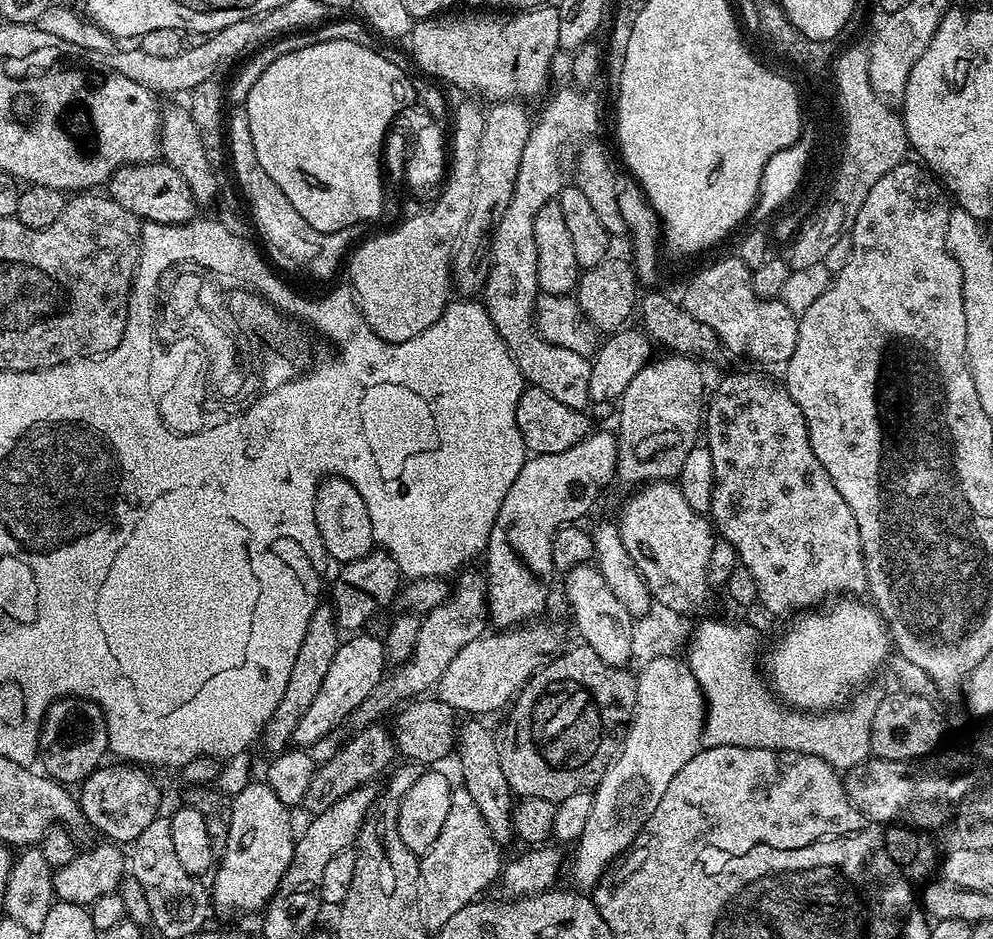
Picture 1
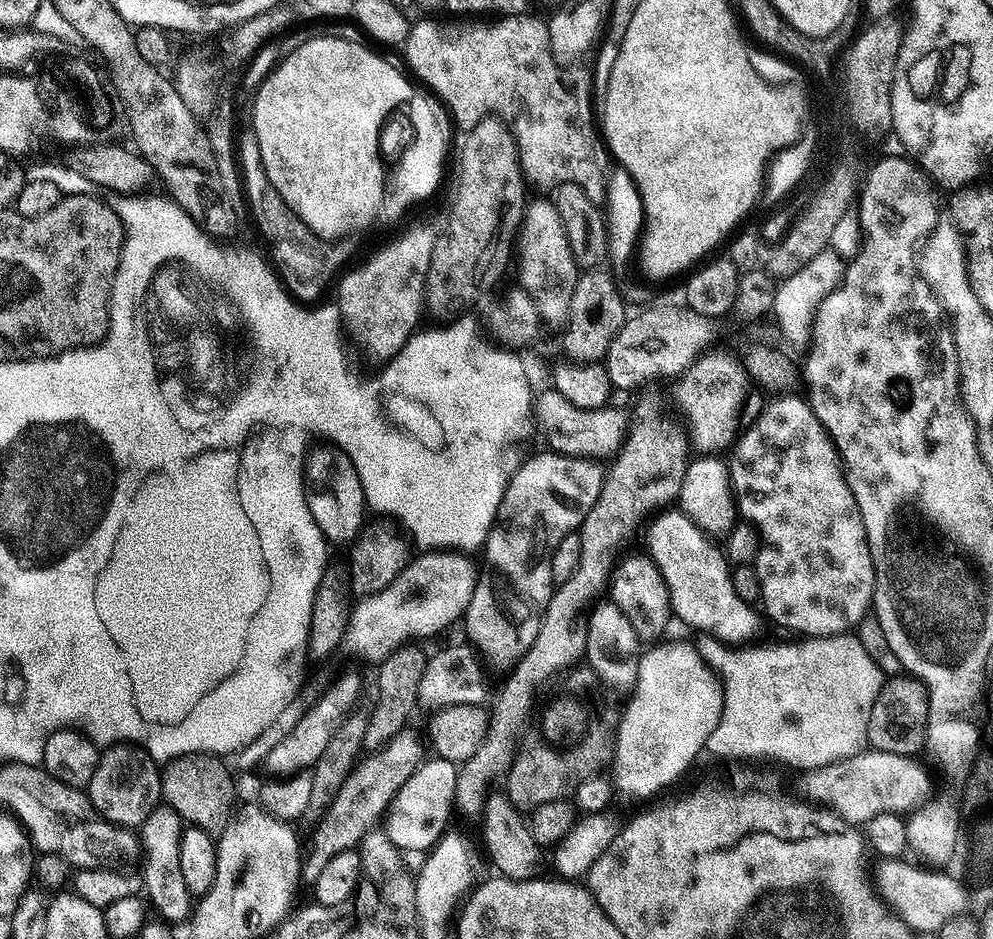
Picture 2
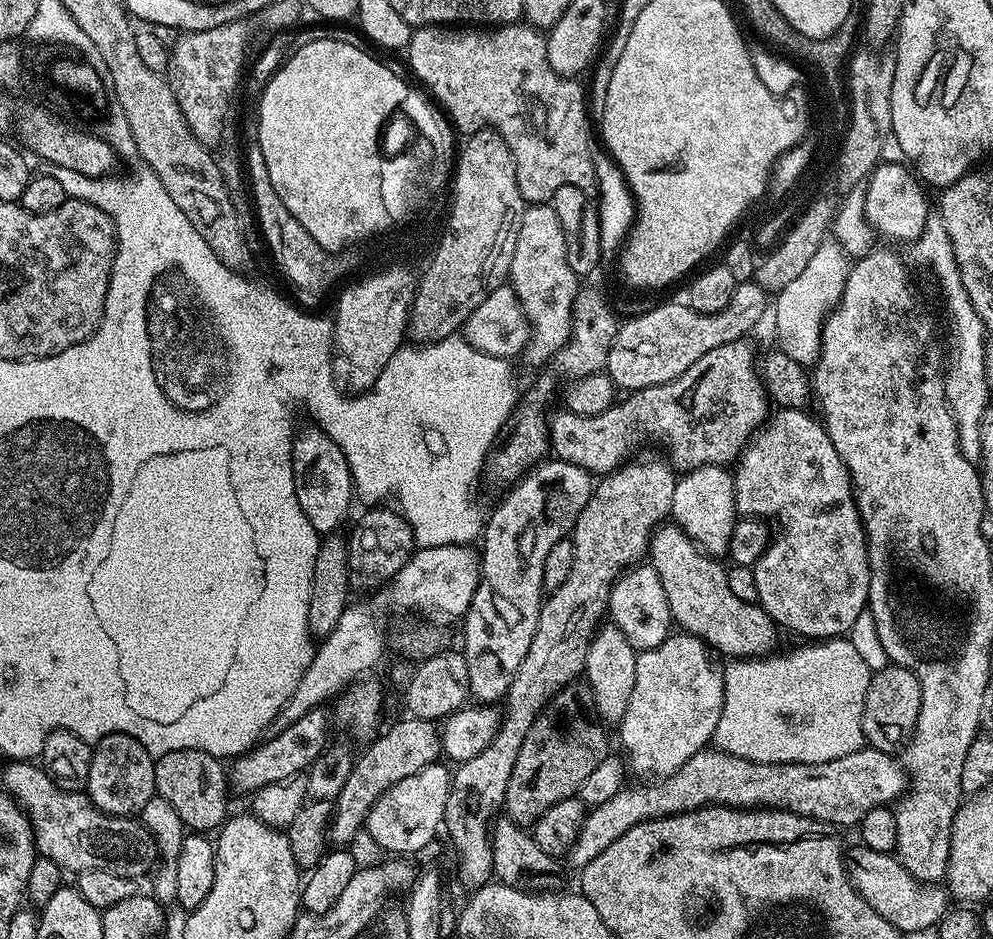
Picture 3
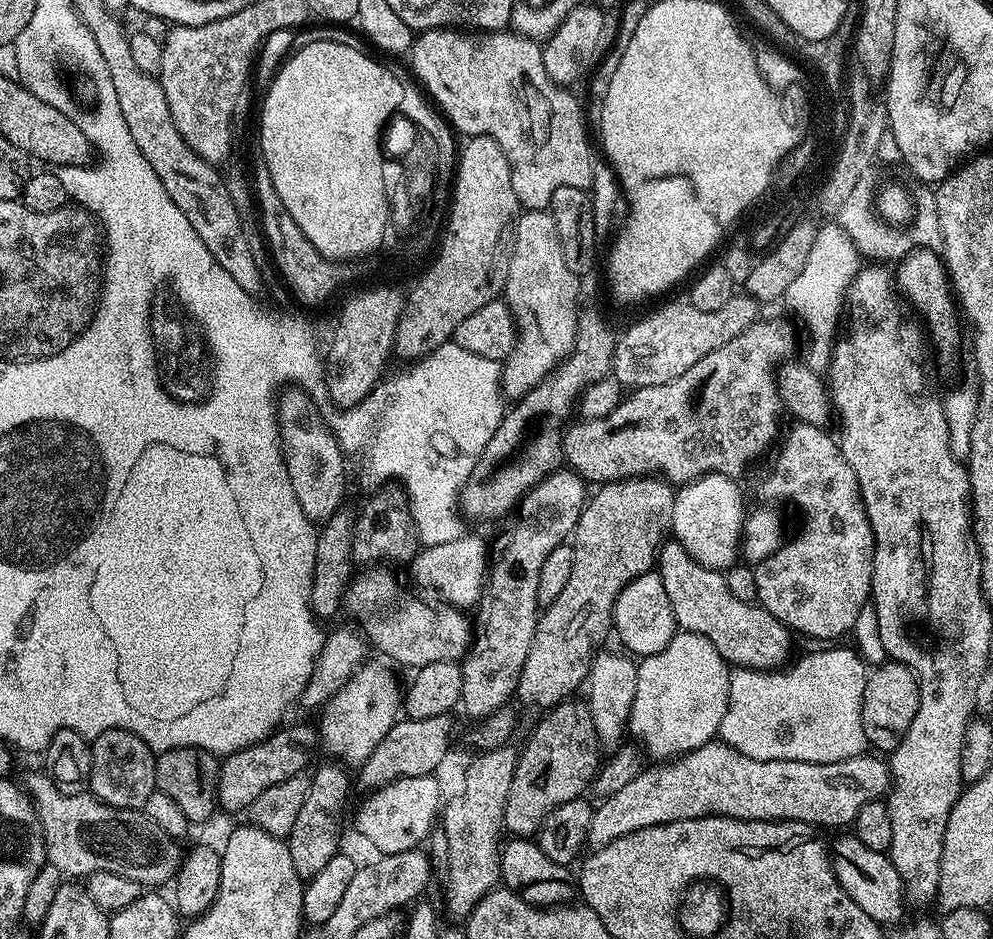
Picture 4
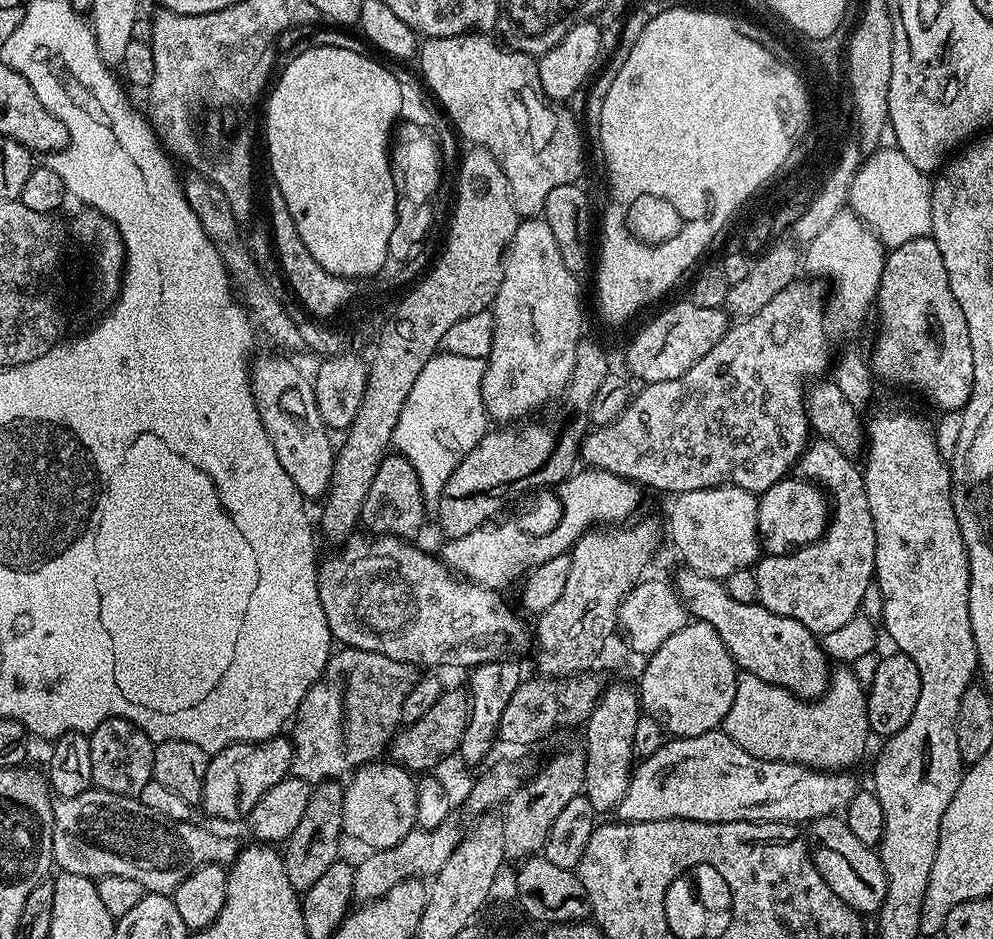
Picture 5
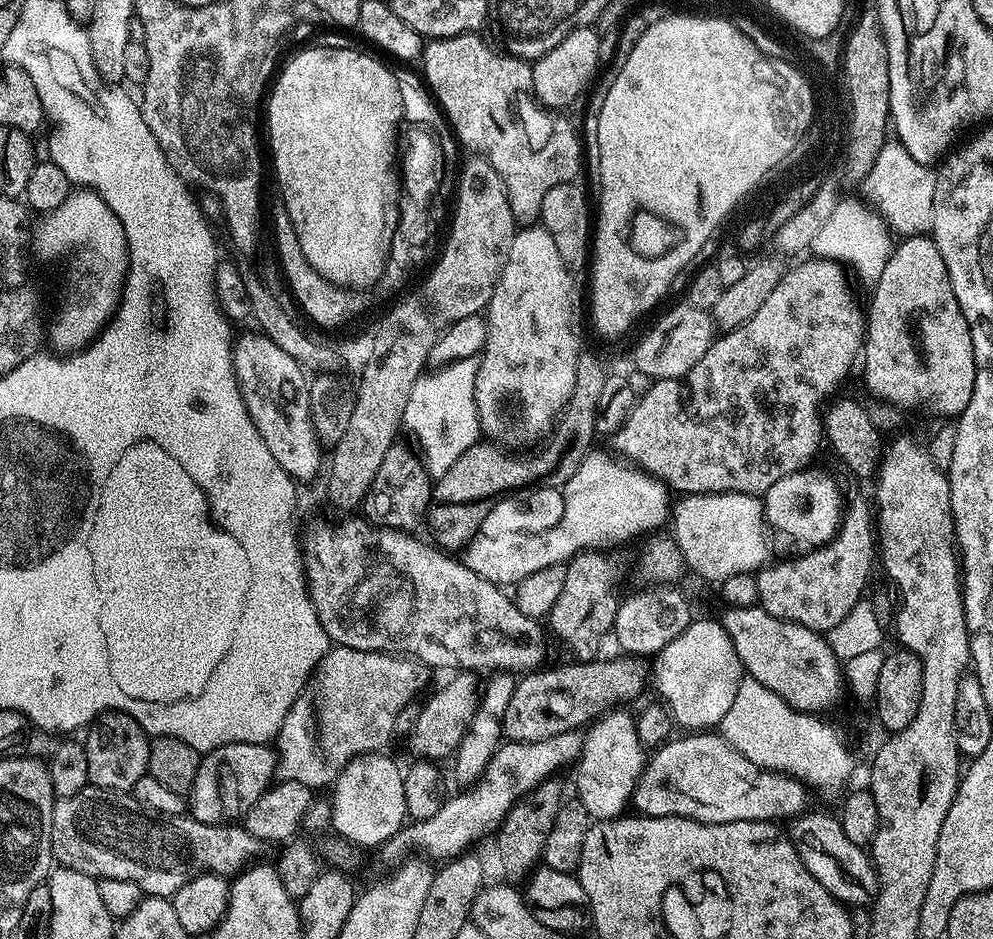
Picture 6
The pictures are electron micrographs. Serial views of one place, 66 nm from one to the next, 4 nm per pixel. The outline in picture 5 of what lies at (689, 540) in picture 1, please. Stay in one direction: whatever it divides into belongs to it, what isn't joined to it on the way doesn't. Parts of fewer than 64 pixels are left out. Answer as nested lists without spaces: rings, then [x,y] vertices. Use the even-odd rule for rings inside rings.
[[[681,567],[681,572],[674,579],[676,593],[679,594],[684,602],[685,608],[696,620],[706,622],[714,626],[714,630],[722,638],[726,650],[732,655],[736,662],[737,669],[754,674],[754,678],[762,678],[762,682],[770,682],[779,688],[804,700],[814,700],[824,695],[828,689],[830,679],[830,657],[824,652],[821,641],[816,633],[806,630],[802,622],[794,622],[794,618],[782,618],[770,610],[766,610],[759,602],[747,604],[746,602],[735,601],[728,596],[725,585],[717,577],[701,576],[692,568]]]

